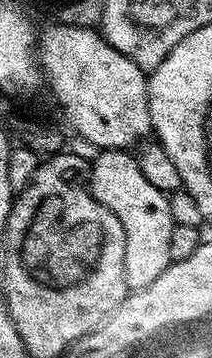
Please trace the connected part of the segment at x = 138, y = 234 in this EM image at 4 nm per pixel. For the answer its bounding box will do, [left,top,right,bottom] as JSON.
[87,149,174,290]

